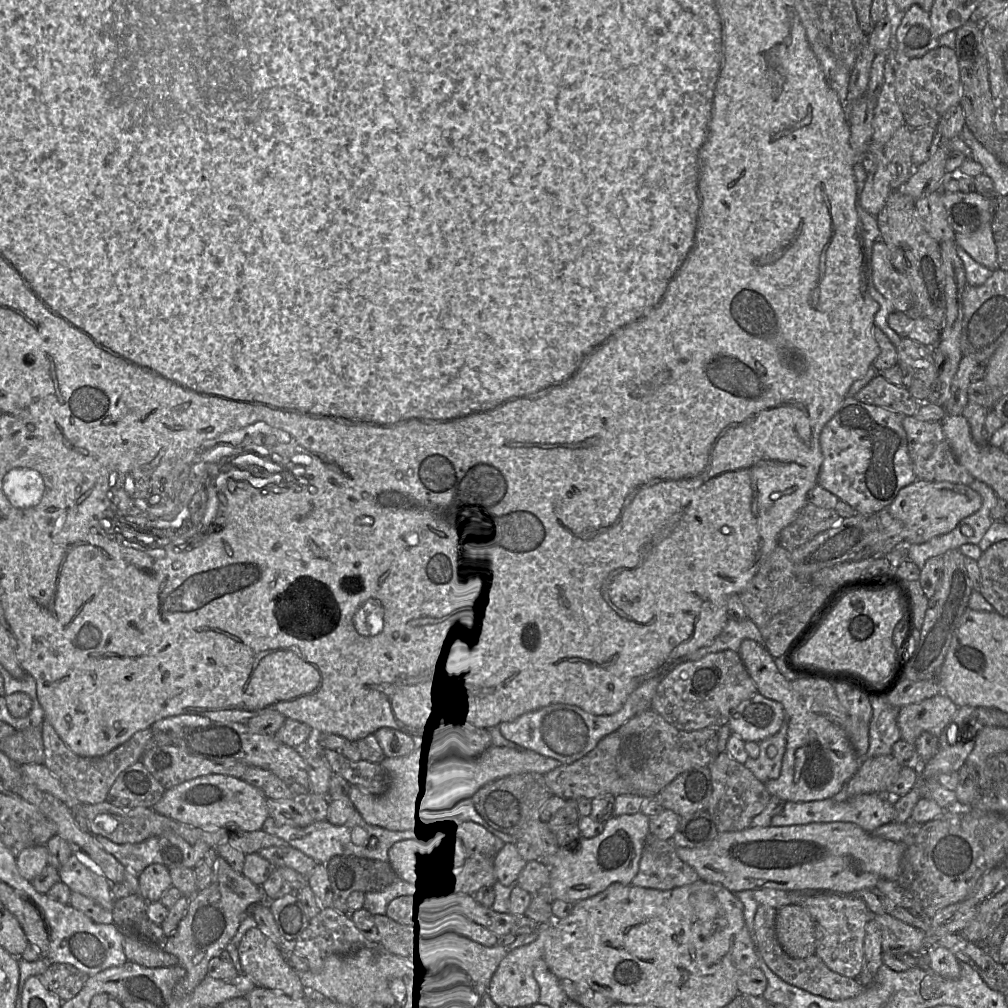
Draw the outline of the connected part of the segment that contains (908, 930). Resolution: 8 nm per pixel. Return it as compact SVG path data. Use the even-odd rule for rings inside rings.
M890 914L872 915L881 929L882 953L919 955L925 950L925 933Z

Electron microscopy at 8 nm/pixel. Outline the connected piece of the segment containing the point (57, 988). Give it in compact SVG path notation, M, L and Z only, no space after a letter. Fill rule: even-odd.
M50 963L40 978L64 1002L81 991L89 975L67 963Z

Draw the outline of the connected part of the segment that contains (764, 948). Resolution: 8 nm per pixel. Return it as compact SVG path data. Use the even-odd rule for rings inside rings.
M758 905L754 919L753 938L760 960L783 981L812 994L831 1000L852 998L865 990L858 979L843 976L829 969L815 953L804 958L790 957L779 943L775 931L777 909L767 905Z

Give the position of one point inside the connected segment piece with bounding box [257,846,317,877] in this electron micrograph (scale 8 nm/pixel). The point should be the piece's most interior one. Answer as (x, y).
(279, 856)

